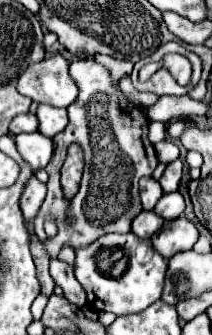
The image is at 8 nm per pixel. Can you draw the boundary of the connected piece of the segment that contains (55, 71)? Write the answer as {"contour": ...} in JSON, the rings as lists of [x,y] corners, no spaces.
{"contour":[[[52,55],[40,63],[32,63],[18,79],[18,93],[36,103],[46,103],[66,109],[78,95],[78,85],[68,73],[68,61],[62,55]]]}

